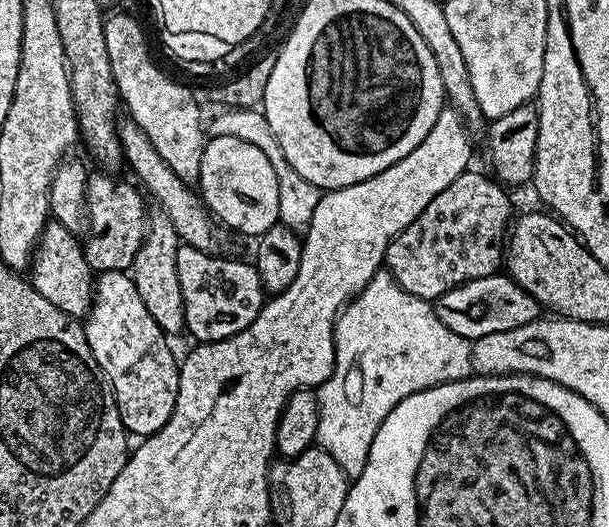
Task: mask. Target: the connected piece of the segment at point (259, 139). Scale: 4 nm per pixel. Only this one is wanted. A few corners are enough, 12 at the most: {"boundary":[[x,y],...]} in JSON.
{"boundary":[[227,109],[207,123],[262,151],[278,176],[279,222],[307,231],[322,191],[290,168],[263,109]]}

